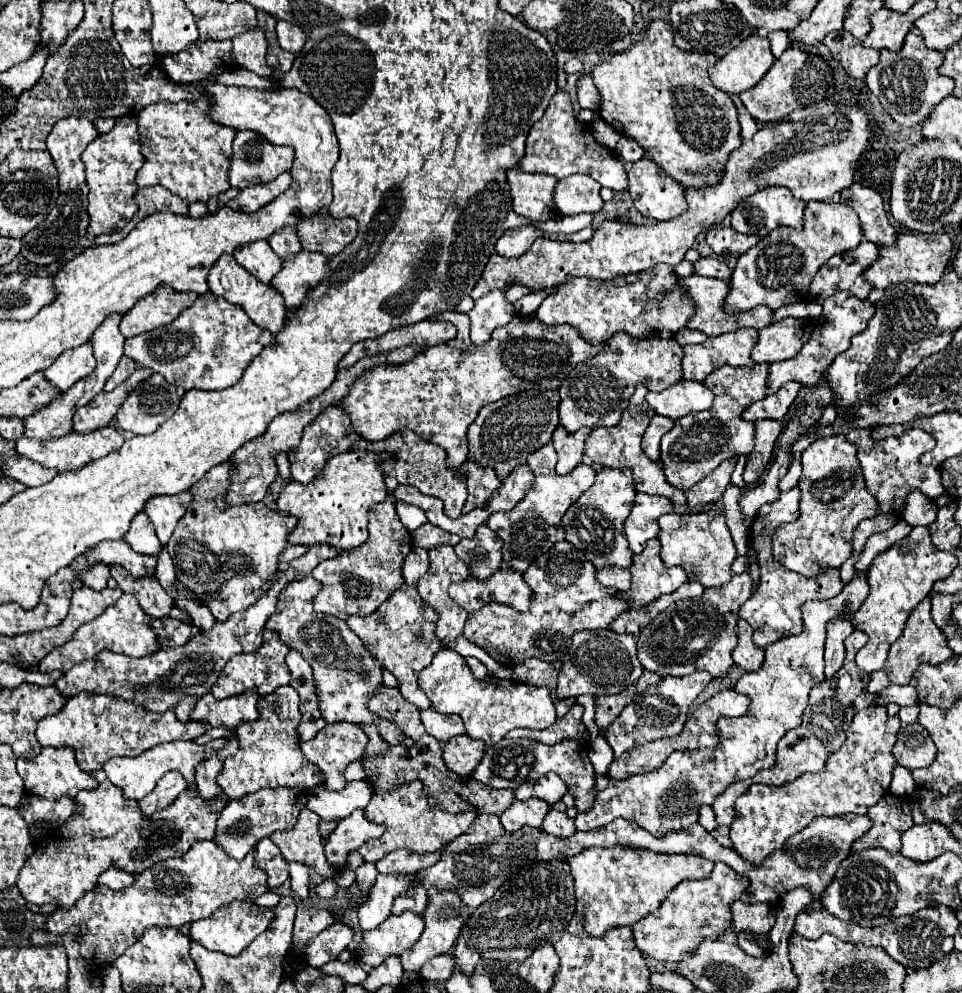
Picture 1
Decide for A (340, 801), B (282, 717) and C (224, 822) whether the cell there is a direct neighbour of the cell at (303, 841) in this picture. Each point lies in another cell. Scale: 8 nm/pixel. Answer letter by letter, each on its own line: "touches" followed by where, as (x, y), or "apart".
A: touches (313, 811)
B: apart
C: touches (289, 827)

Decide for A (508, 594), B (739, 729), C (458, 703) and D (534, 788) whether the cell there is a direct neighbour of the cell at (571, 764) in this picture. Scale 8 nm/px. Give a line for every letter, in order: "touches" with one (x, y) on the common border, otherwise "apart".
A: apart
B: touches (592, 804)
C: touches (494, 742)
D: touches (542, 776)

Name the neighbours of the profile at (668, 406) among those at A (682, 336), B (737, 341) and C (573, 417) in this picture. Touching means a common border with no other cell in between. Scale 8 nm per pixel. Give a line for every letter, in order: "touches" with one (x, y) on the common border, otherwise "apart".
A: apart
B: touches (693, 380)
C: touches (665, 388)

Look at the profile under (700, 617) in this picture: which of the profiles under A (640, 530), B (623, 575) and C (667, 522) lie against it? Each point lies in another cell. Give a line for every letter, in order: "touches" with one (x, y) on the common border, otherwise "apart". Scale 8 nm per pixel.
A: apart
B: apart
C: touches (720, 584)

